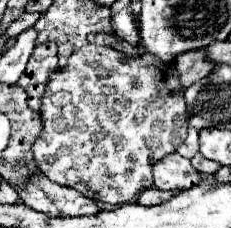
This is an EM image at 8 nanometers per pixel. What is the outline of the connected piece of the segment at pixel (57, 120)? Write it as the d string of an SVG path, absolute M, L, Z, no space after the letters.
M84 45L46 83L40 107L42 133L32 147L38 169L50 181L72 187L92 201L108 205L134 201L140 191L152 187L152 165L168 153L174 153L186 139L186 99L178 91L180 81L178 73L174 73L174 61L158 61L152 53L126 57L108 45Z

